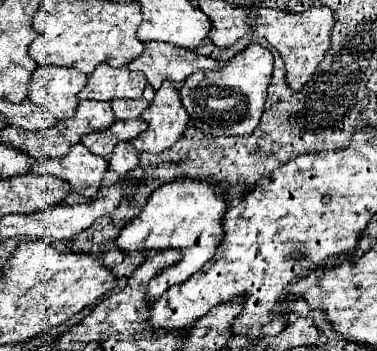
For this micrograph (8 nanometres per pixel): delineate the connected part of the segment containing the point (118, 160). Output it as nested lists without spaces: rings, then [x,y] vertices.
[[[129,142],[117,144],[117,148],[109,156],[109,170],[117,172],[121,176],[127,174],[129,170],[137,168],[137,164],[139,164],[139,154],[133,148],[133,144],[129,144]]]

